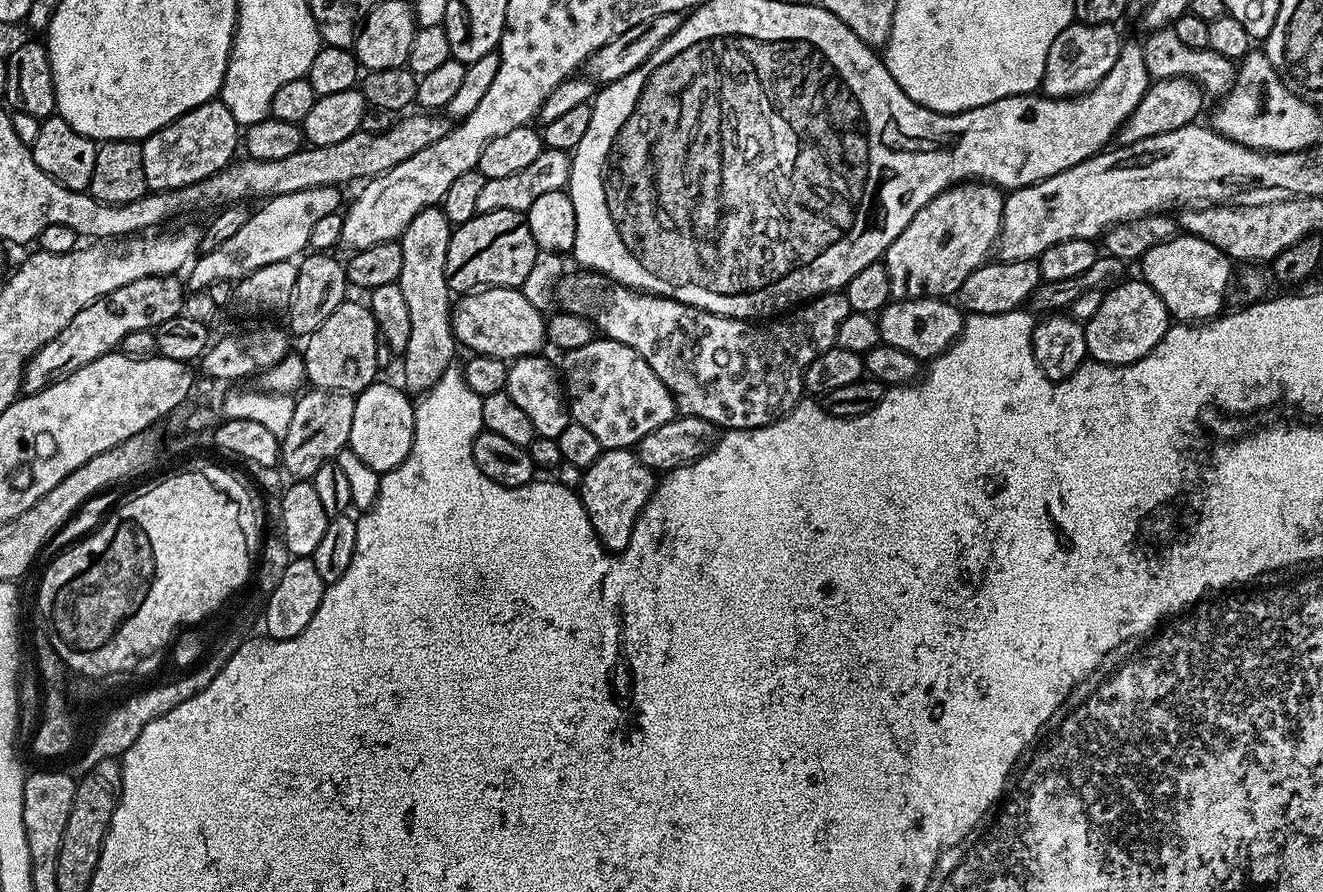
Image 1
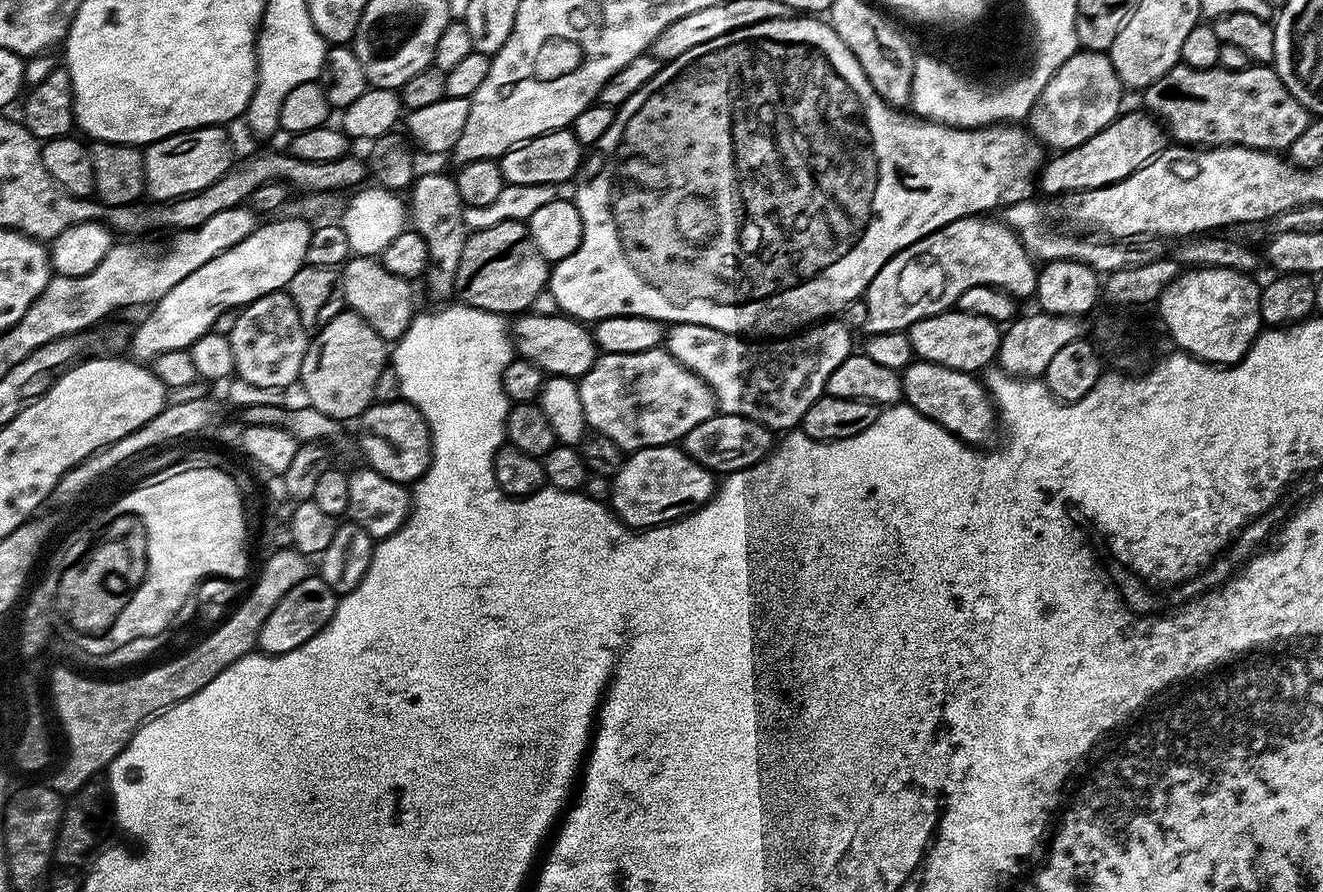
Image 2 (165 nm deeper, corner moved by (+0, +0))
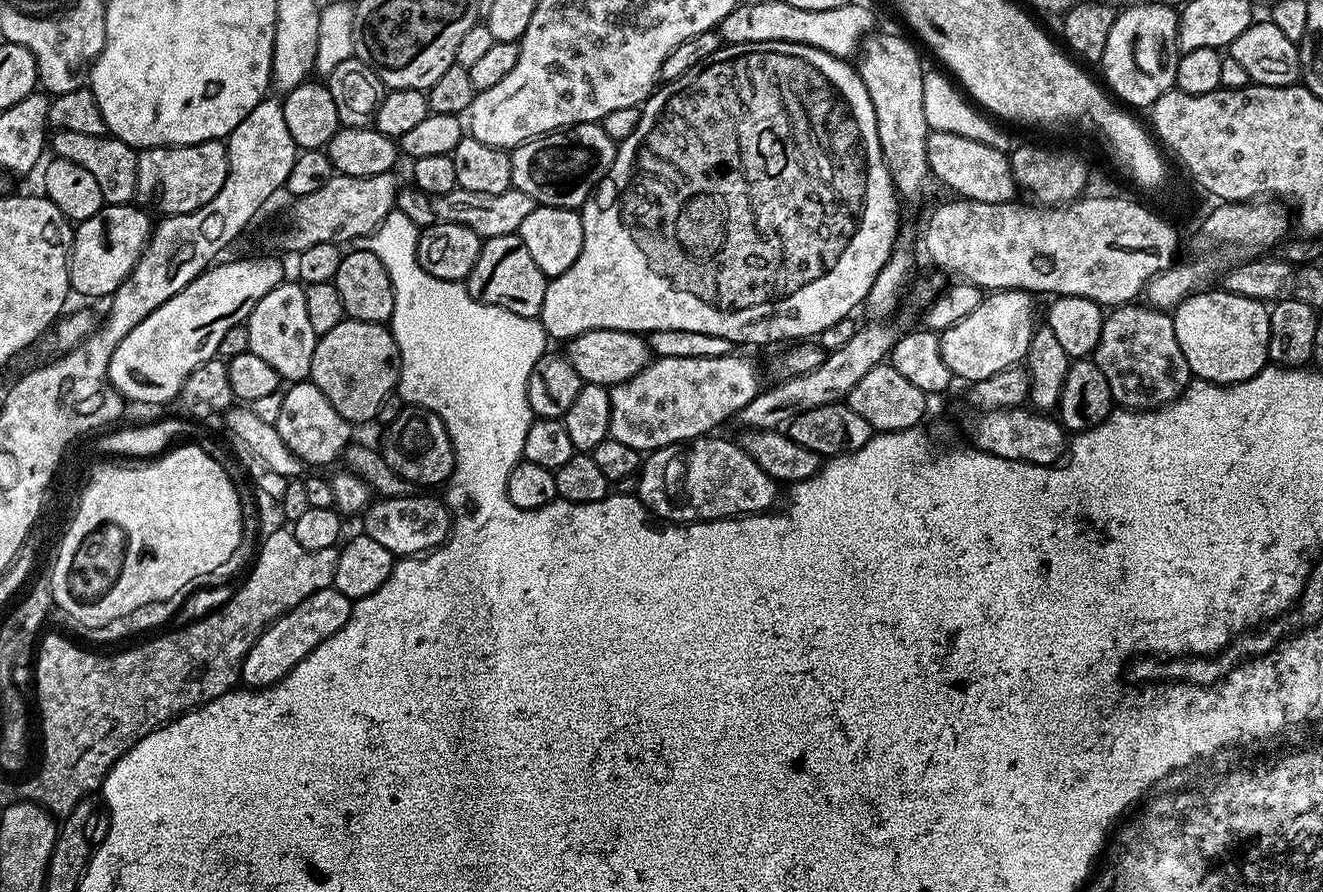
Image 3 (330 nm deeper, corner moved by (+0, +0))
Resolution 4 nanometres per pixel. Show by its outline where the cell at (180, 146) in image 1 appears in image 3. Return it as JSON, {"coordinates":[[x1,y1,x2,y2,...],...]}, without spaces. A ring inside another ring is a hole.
{"coordinates":[[219,140,145,148,138,155,136,200,149,209,157,208,164,216,193,212,206,206,206,202,210,202,210,198,222,190,222,182,226,182,227,173,228,150]]}

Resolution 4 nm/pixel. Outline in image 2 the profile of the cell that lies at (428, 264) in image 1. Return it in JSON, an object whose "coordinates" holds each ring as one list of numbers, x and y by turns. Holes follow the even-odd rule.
{"coordinates":[[428,172,417,175,411,189,410,224,426,242,428,251,428,268,425,269,422,280,428,283,428,288,440,299,447,301,453,295,458,274,458,262,462,262,462,250,466,246,470,229,464,221,464,203,458,194,458,186,451,175,444,172]]}

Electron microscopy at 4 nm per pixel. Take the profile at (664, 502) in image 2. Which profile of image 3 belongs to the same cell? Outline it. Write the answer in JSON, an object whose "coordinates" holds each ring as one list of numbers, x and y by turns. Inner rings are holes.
{"coordinates":[[709,434,700,436,696,440,690,440,683,444,671,444,665,448,657,448,655,452,647,453,646,459,641,463,640,471,640,488,638,491,638,499,653,517,659,518,661,521,671,522,676,526,683,526,685,524,694,524,701,520,728,520,731,516,743,516,745,514,755,514,757,512,767,512,773,507,772,504,776,500,776,488,778,489,777,481,770,478,770,474,766,474,766,470,762,470,762,466,758,466,758,462,754,462,754,458,750,458,750,454,743,452,739,443,728,440,723,440,720,434]]}

